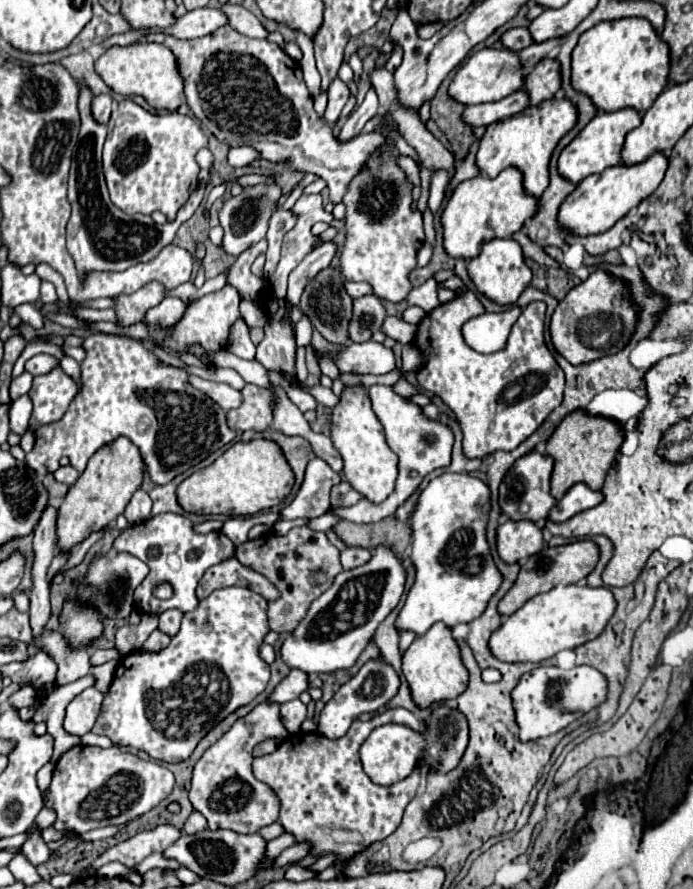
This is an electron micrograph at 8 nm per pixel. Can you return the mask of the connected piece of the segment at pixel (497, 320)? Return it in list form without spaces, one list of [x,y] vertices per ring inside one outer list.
[[[514,306],[510,310],[498,312],[498,314],[480,314],[476,318],[470,318],[462,326],[464,342],[474,348],[476,352],[498,352],[506,346],[510,328],[518,320],[522,308]]]

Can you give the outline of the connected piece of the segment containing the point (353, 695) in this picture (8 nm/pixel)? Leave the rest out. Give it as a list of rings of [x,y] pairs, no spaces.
[[[370,660],[368,664],[364,664],[356,676],[352,676],[344,686],[340,686],[340,690],[324,704],[322,712],[320,712],[320,720],[318,720],[318,732],[326,738],[342,738],[350,724],[366,712],[376,712],[378,708],[386,706],[398,692],[400,680],[398,674],[394,672],[394,668],[390,668],[388,664],[382,664],[382,660]]]

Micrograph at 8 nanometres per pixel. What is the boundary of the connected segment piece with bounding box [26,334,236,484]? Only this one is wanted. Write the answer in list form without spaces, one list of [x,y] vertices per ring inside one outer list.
[[[90,334],[84,338],[82,348],[86,350],[86,358],[80,362],[82,388],[78,396],[72,400],[64,418],[52,424],[38,426],[34,430],[36,444],[26,454],[26,462],[38,474],[56,472],[60,468],[62,456],[68,456],[70,464],[82,474],[94,452],[98,452],[102,446],[112,444],[116,438],[126,436],[138,446],[152,482],[168,484],[178,474],[186,472],[190,466],[202,462],[202,458],[206,458],[208,454],[234,442],[236,432],[228,428],[226,412],[212,398],[192,388],[188,382],[188,374],[184,370],[158,364],[158,358],[150,350],[146,350],[140,342],[110,334]]]

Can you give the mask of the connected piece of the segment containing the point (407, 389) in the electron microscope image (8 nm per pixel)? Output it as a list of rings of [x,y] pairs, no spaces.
[[[400,378],[392,388],[394,388],[396,394],[400,394],[400,396],[404,396],[404,398],[410,398],[410,396],[414,396],[414,394],[418,392],[418,390],[416,390],[412,384],[408,384],[404,378]]]

